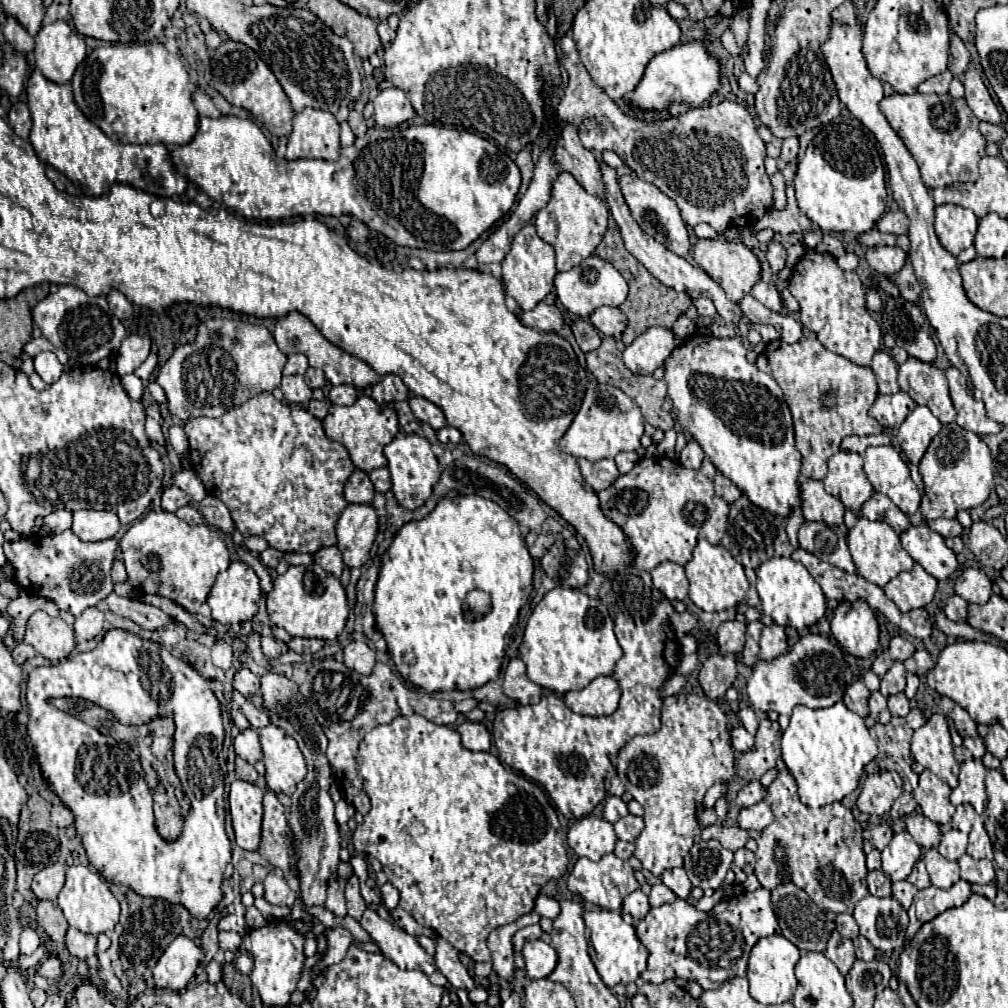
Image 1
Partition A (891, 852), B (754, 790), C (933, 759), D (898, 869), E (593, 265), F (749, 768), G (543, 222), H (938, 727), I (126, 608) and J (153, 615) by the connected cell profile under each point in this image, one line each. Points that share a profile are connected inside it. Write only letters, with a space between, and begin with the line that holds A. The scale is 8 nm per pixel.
A D
B
C H
E
F
G
I J

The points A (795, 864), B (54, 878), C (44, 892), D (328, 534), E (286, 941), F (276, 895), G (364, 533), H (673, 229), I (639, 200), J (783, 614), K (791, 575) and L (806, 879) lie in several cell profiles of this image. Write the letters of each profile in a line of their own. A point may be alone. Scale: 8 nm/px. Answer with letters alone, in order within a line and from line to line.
A L
B C
D
E
F
G
H I
J K

